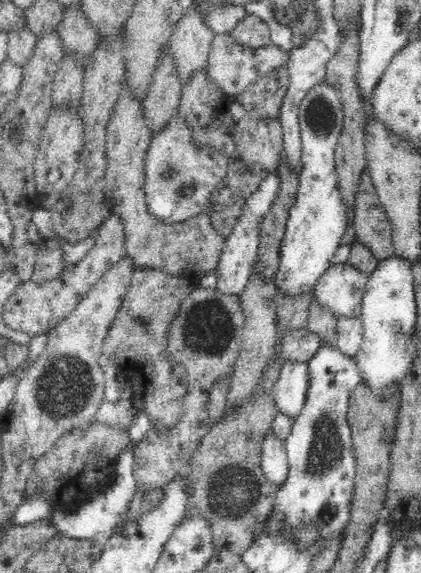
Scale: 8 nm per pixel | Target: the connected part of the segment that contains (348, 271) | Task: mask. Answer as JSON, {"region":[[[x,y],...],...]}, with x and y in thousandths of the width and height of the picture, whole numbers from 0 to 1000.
{"region":[[[827,455],[796,461],[760,482],[741,511],[751,527],[784,539],[793,551],[855,555],[874,483]]]}

